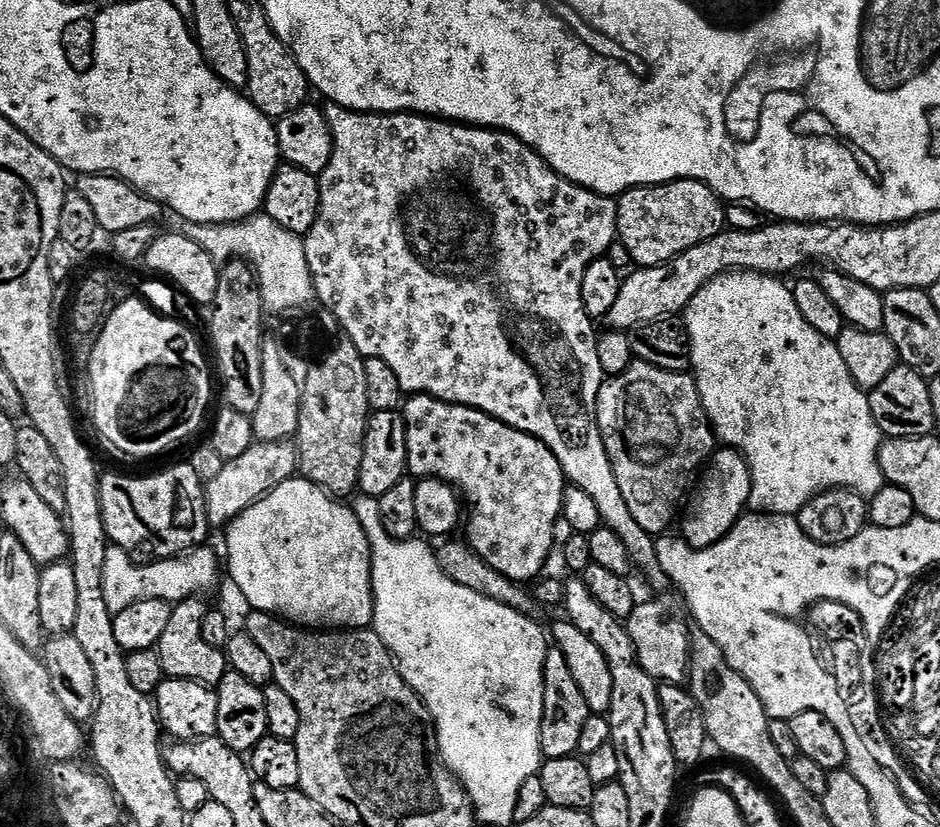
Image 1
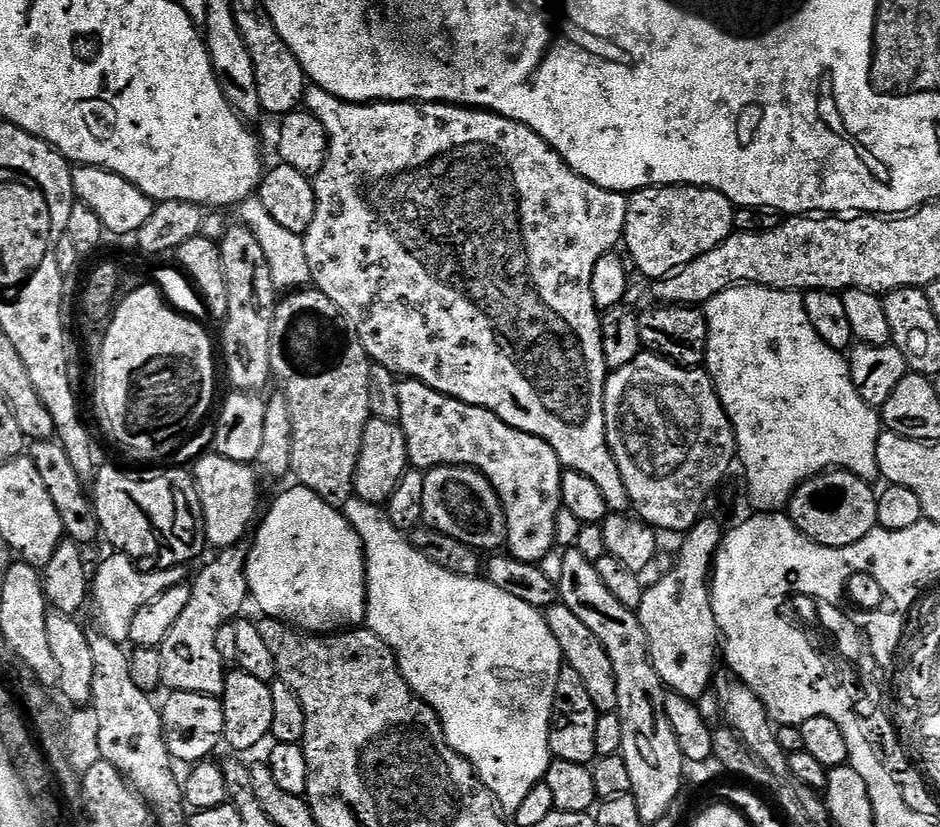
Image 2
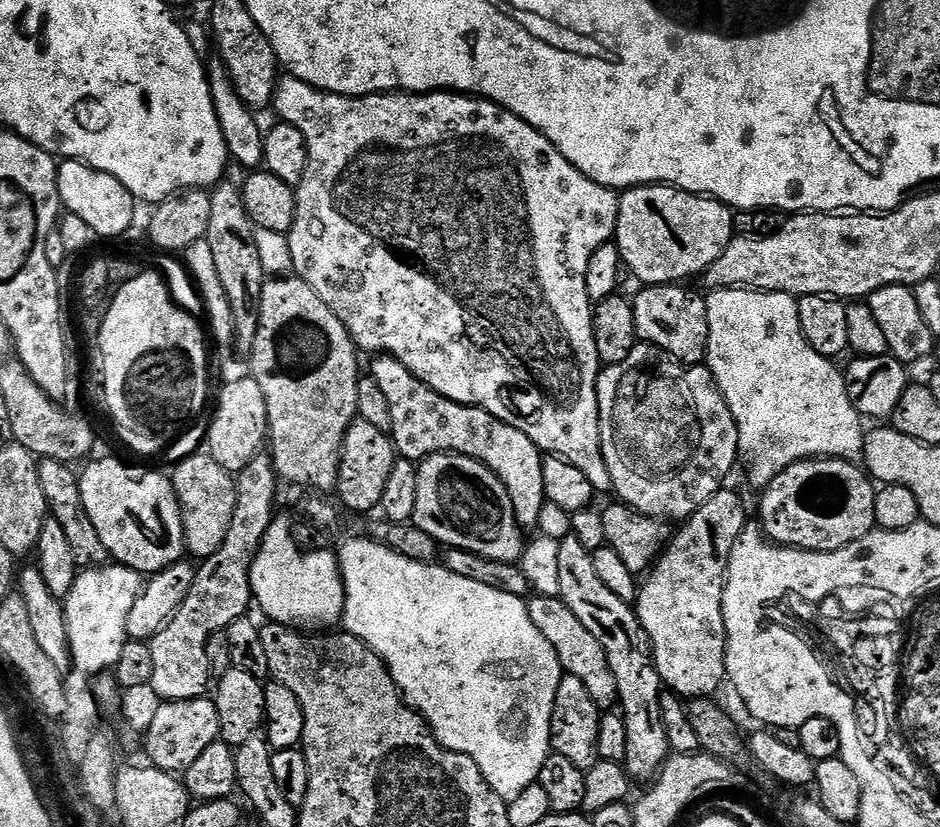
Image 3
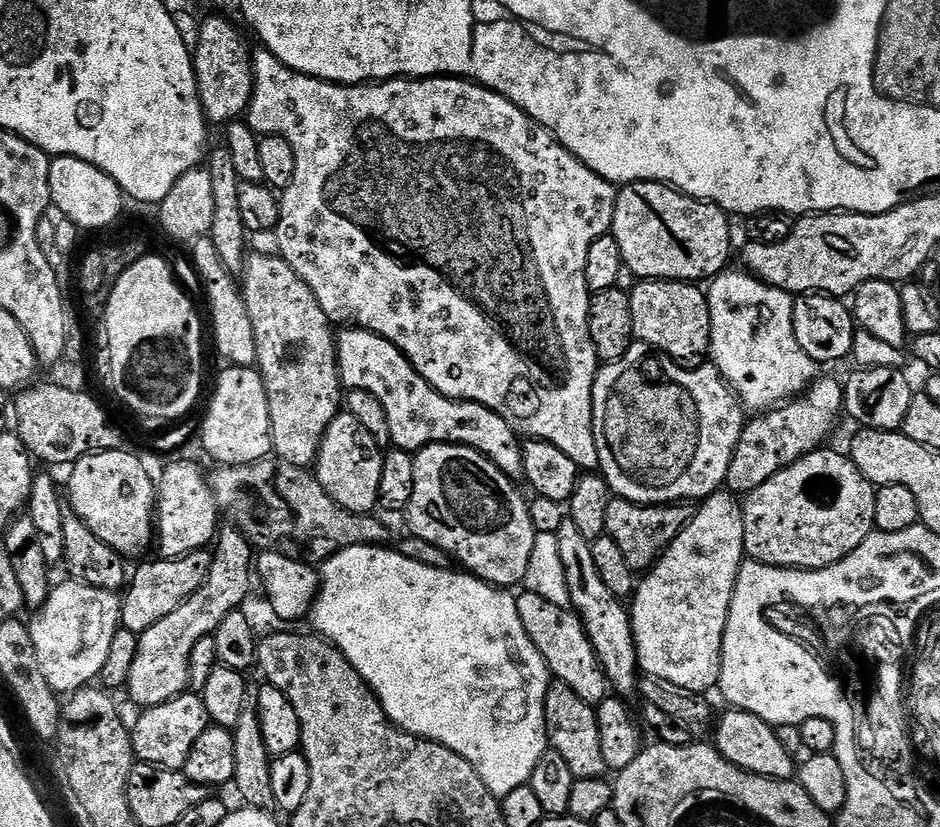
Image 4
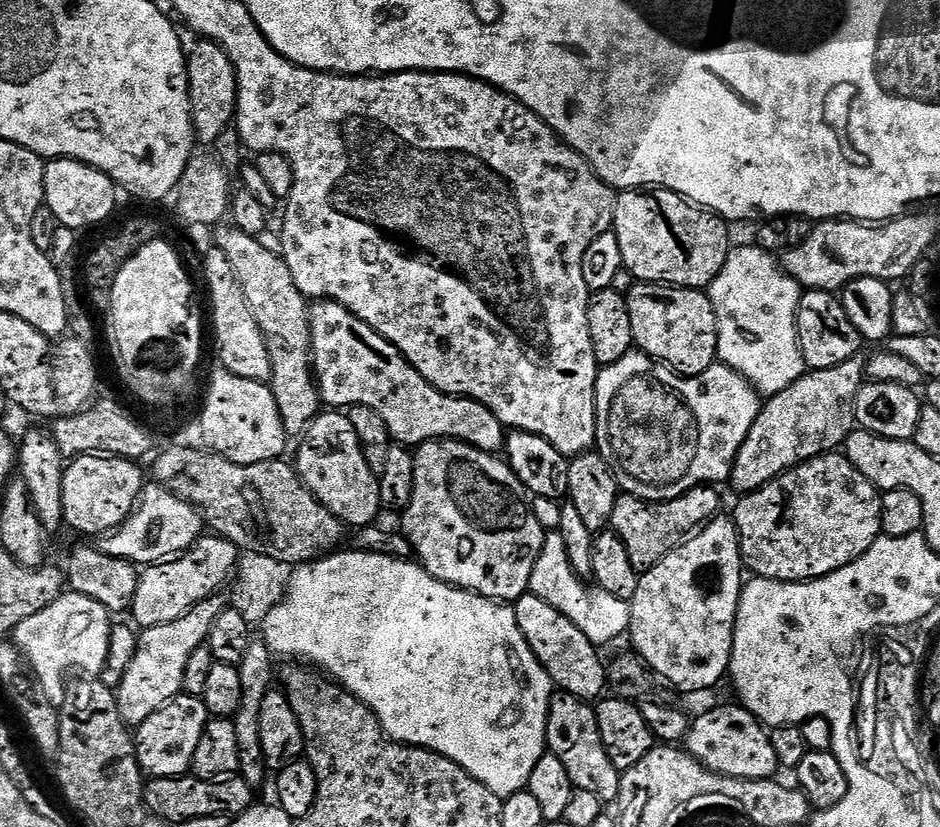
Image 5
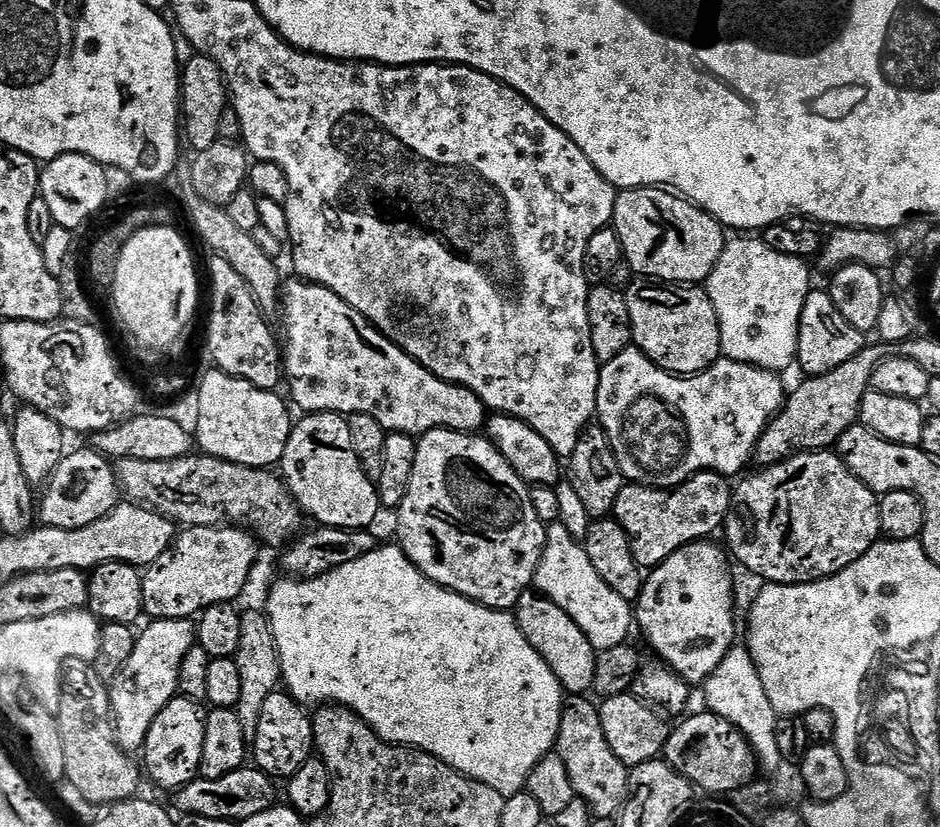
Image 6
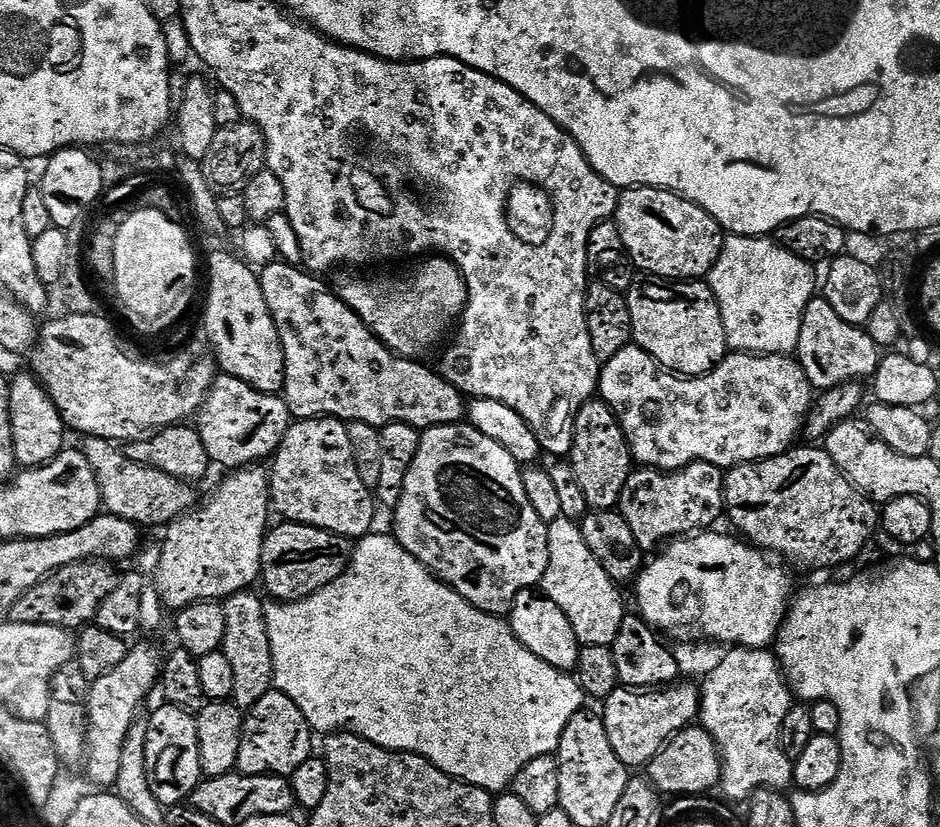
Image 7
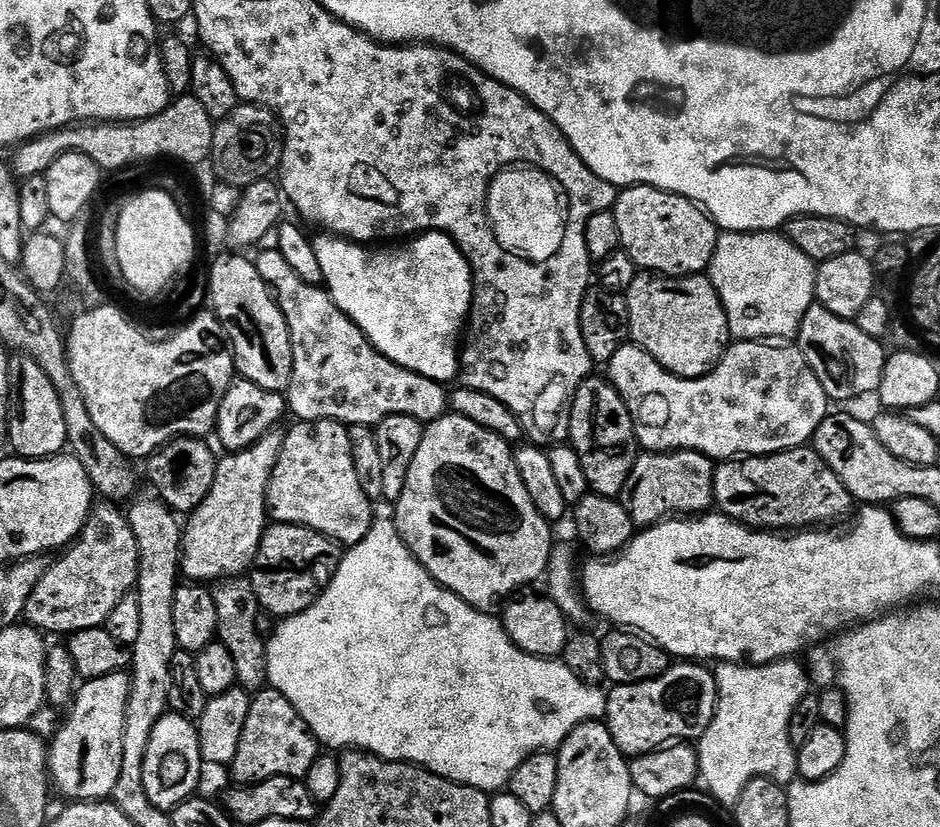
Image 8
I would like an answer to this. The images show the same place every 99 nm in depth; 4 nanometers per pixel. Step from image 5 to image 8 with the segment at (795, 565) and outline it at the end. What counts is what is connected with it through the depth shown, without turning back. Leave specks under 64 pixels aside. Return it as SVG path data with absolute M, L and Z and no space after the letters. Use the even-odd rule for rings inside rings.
M815 447L789 448L787 452L776 452L773 456L749 456L725 459L715 465L714 504L729 520L746 524L757 530L808 530L813 526L828 526L831 520L840 520L854 508L852 495L846 486L826 466L816 453Z

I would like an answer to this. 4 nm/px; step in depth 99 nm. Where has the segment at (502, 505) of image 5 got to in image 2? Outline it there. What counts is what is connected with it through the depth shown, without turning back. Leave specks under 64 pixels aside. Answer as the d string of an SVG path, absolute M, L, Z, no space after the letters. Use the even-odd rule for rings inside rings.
M437 466L435 468L429 468L427 471L423 473L424 476L424 485L421 488L418 488L418 512L422 517L424 516L423 523L427 525L427 527L431 528L434 532L441 532L442 534L446 534L450 538L454 538L458 542L462 542L466 546L470 546L471 548L477 550L485 550L484 548L492 548L488 550L496 550L502 544L502 520L498 515L498 501L496 499L496 493L492 491L490 485L488 485L488 481L484 479L483 476L480 475L479 472L475 472L473 468L466 468L463 466Z

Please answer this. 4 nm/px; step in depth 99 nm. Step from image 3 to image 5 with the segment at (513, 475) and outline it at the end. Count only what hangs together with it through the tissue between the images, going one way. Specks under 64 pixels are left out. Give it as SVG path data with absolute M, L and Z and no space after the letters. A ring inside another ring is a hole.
M318 300L311 305L312 318L312 367L320 399L329 409L349 410L356 405L370 407L382 416L388 427L389 437L400 446L419 446L427 440L463 440L484 452L499 453L504 447L504 424L486 406L464 396L448 396L439 392L394 345L362 322L350 310L334 300Z

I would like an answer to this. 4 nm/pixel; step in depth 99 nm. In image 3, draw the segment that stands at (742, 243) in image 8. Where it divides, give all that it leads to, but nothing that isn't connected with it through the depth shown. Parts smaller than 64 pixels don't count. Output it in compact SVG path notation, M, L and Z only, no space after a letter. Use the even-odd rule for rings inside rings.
M721 288L713 291L707 297L708 321L710 322L710 338L708 339L708 355L706 365L712 371L716 380L717 388L725 398L726 405L730 408L737 423L738 434L740 435L739 455L743 463L749 464L748 480L757 490L767 488L768 484L774 482L774 478L792 464L799 460L815 460L817 458L839 458L841 460L855 461L863 453L864 437L866 428L863 428L862 417L854 410L854 406L848 397L848 381L845 373L835 368L833 361L827 356L818 354L810 342L802 334L802 322L798 318L797 297L785 292L757 292L755 288Z

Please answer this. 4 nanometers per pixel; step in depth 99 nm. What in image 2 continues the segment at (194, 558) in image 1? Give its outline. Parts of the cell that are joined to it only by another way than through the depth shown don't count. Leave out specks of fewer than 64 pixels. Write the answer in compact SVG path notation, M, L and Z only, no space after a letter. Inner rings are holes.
M111 554L96 568L96 576L90 580L90 600L96 603L100 616L104 619L104 628L107 639L117 642L127 641L128 626L134 614L146 602L158 598L166 590L170 590L176 584L185 583L185 569L177 566L174 568L162 568L151 570L152 572L139 572L137 565L129 557L123 554Z

